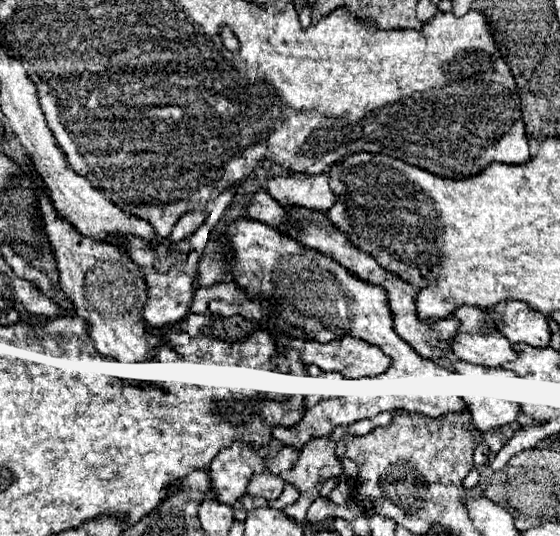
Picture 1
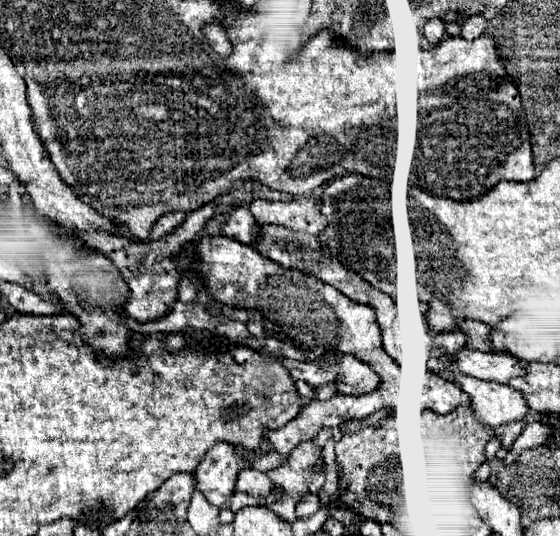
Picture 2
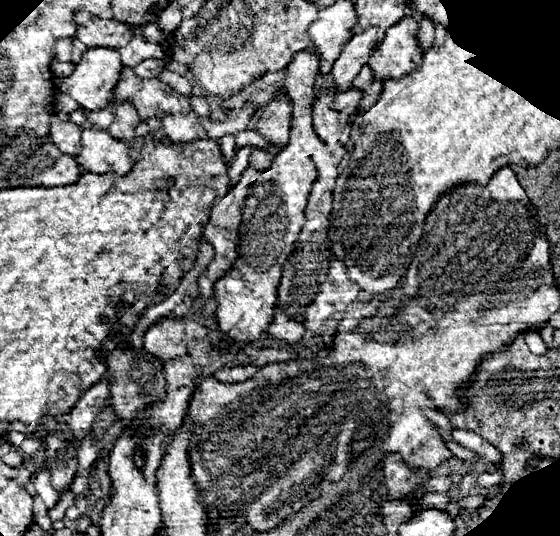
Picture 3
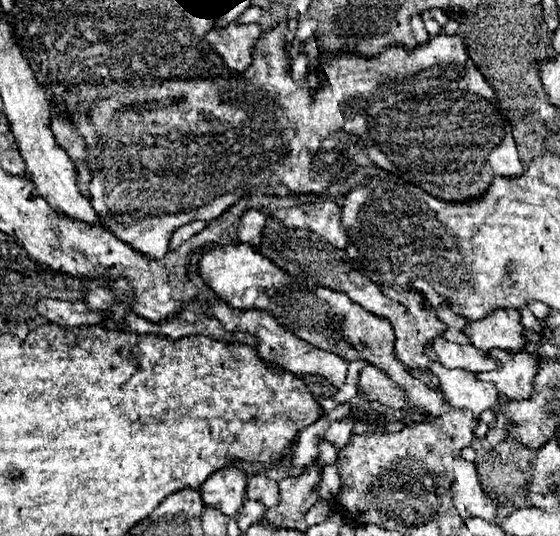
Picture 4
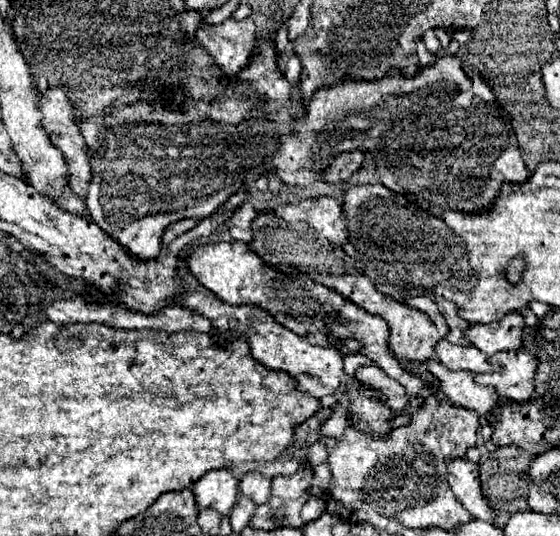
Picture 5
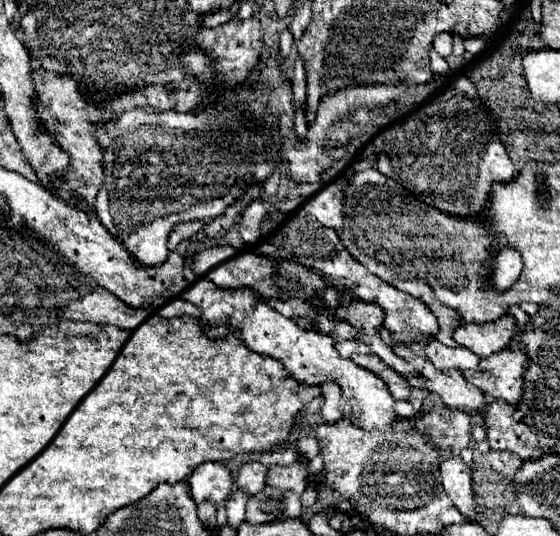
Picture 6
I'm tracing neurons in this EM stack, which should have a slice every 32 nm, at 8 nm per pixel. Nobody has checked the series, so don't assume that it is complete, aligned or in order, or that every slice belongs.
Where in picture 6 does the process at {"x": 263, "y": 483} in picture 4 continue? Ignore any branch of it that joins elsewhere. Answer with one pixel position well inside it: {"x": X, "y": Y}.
{"x": 253, "y": 477}

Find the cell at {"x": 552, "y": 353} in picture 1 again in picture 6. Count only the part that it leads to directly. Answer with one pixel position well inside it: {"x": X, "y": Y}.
{"x": 504, "y": 374}

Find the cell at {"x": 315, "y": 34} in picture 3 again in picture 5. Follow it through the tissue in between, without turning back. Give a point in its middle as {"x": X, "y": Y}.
{"x": 459, "y": 387}

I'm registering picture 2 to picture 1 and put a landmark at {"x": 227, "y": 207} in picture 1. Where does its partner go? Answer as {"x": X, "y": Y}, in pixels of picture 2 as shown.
{"x": 203, "y": 226}

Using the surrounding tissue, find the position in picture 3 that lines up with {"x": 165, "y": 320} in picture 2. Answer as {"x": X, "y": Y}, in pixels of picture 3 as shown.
{"x": 164, "y": 309}

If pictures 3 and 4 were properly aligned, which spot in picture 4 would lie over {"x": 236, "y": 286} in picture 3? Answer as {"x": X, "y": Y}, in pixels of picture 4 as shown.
{"x": 250, "y": 294}

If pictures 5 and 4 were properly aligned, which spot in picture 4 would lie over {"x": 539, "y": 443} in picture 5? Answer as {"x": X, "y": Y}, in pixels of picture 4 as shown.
{"x": 534, "y": 440}

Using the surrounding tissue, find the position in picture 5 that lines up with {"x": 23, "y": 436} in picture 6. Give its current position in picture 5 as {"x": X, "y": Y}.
{"x": 15, "y": 436}

